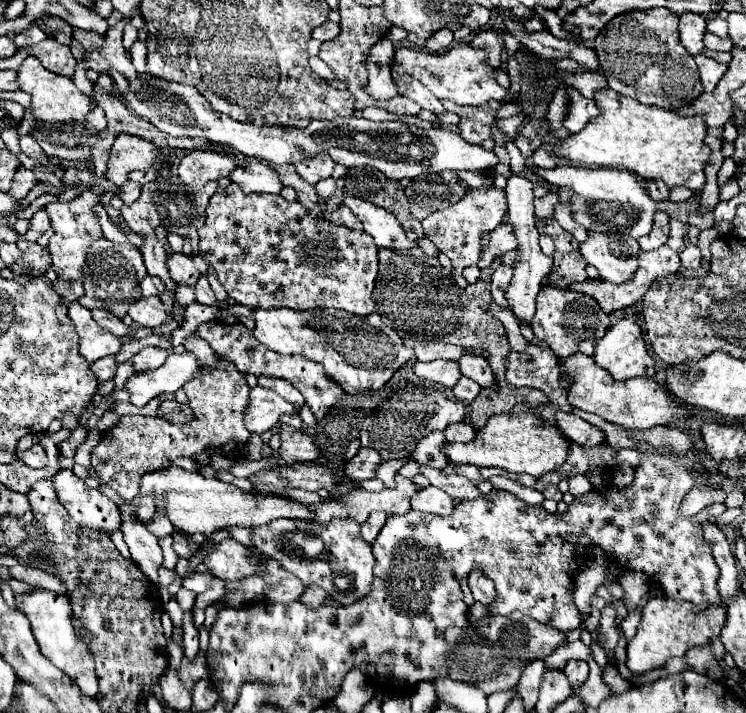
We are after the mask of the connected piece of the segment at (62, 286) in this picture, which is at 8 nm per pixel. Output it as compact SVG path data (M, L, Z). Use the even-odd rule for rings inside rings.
M82 191L76 199L72 199L68 203L48 203L46 205L46 213L48 213L48 217L52 221L52 229L54 229L54 237L50 239L50 245L48 245L54 271L58 273L54 291L60 295L62 303L66 303L66 305L74 303L82 297L82 293L84 293L82 265L84 265L84 259L86 259L86 253L88 253L92 241L102 237L98 217L92 211L92 207L98 201L100 201L100 195L96 195L92 191Z

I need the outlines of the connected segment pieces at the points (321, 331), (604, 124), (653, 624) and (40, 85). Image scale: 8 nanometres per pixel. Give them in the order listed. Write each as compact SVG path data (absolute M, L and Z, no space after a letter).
M254 309L254 337L280 355L302 355L322 363L326 373L346 391L362 393L382 389L390 377L414 357L414 349L404 347L398 333L386 327L378 313L358 317L348 311L288 311Z
M612 89L596 91L594 103L600 115L580 131L562 139L552 147L556 157L588 165L588 167L616 167L638 175L640 179L662 179L668 187L688 187L700 191L704 177L704 163L710 147L702 141L706 125L700 117L682 117L674 111L642 105L636 99L624 97Z
M656 597L646 603L642 609L642 619L638 625L638 633L632 641L628 641L628 669L634 675L642 675L652 669L660 669L666 665L670 657L682 657L692 647L704 647L712 643L712 637L720 635L720 629L726 623L724 609L708 609L702 613L694 613L688 603L674 601L668 597Z
M32 55L22 61L16 73L18 73L18 87L32 97L32 115L36 119L36 127L32 129L30 135L38 141L44 153L48 157L56 157L60 161L72 161L72 163L80 163L88 159L92 147L92 133L86 123L86 113L90 111L90 107L88 107L88 99L80 95L72 79L44 69L42 63Z

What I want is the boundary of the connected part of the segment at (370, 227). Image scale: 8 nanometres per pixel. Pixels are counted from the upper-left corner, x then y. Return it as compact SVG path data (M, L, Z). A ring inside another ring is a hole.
M346 193L344 205L352 209L352 213L362 221L364 231L374 237L374 243L378 249L392 249L392 251L408 251L416 247L414 241L410 241L394 217L394 213L384 211L382 207L376 207L368 201L356 199Z

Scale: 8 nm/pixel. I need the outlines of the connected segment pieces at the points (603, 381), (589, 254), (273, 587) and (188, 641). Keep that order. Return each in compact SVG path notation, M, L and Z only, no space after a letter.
M572 355L572 359L568 359L568 363L560 363L560 367L564 377L570 377L572 381L568 389L568 403L582 411L596 413L614 425L626 429L652 429L658 425L676 427L676 423L684 423L688 417L692 417L690 409L676 403L674 397L668 395L654 377L632 377L628 381L614 381L608 371L598 367L594 359L586 355Z
M588 233L588 241L580 245L580 251L610 283L626 283L638 269L638 241L626 235Z
M274 559L264 561L266 575L264 575L264 597L268 601L298 601L298 597L304 591L304 585L300 585L300 579L284 571Z
M190 615L182 619L182 629L184 629L184 655L190 661L194 661L194 657L196 657L200 647L198 647L198 629L196 629L196 625L194 625Z

